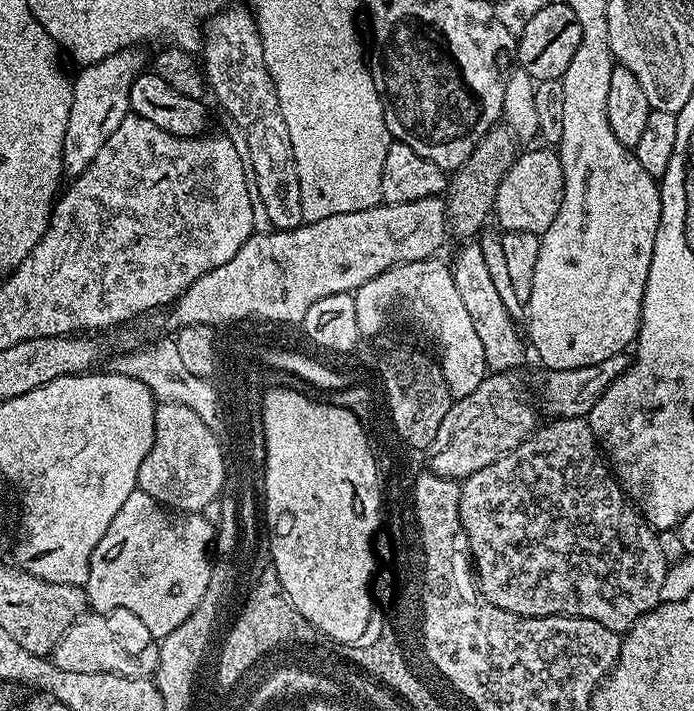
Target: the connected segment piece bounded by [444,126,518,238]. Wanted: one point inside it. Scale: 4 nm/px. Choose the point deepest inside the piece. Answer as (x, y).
(471, 194)

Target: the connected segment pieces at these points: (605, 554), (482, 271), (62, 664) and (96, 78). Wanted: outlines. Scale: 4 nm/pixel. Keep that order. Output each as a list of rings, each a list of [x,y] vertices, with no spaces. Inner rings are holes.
[[[569,416],[556,418],[551,422],[553,424],[548,424],[545,428],[544,425],[537,427],[517,448],[490,462],[490,466],[482,466],[482,470],[470,474],[460,484],[460,525],[468,539],[468,550],[479,590],[494,606],[519,616],[580,616],[590,618],[594,622],[602,622],[602,626],[623,634],[637,618],[646,615],[651,608],[661,603],[660,595],[666,582],[670,560],[664,557],[664,548],[656,537],[659,536],[657,529],[649,526],[648,521],[638,511],[637,505],[628,499],[619,480],[610,471],[587,419]]]
[[[468,242],[464,249],[456,256],[456,261],[451,261],[454,286],[458,286],[458,295],[466,306],[470,319],[474,321],[474,330],[482,342],[482,354],[486,354],[486,362],[492,372],[515,373],[516,368],[524,364],[524,348],[526,352],[526,340],[516,329],[517,321],[506,310],[501,295],[490,278],[490,269],[486,267],[486,261],[482,259],[482,250],[479,243]]]
[[[85,614],[79,620],[74,621],[70,630],[66,630],[63,638],[56,643],[56,648],[51,652],[50,659],[52,663],[57,664],[64,672],[73,672],[74,674],[114,674],[115,676],[129,676],[129,678],[138,678],[143,680],[151,677],[156,671],[159,662],[159,643],[148,642],[141,652],[128,652],[126,645],[120,641],[120,636],[116,633],[116,628],[111,624],[109,617],[104,614]]]
[[[135,47],[124,48],[120,52],[110,54],[102,58],[102,62],[83,65],[80,73],[72,80],[72,101],[70,102],[70,118],[66,118],[66,138],[62,146],[62,158],[64,159],[64,170],[69,177],[75,178],[84,173],[86,166],[94,162],[98,150],[106,146],[110,134],[122,126],[122,118],[130,114],[130,86],[134,86],[134,78],[140,75],[145,67],[146,60],[139,56]]]

